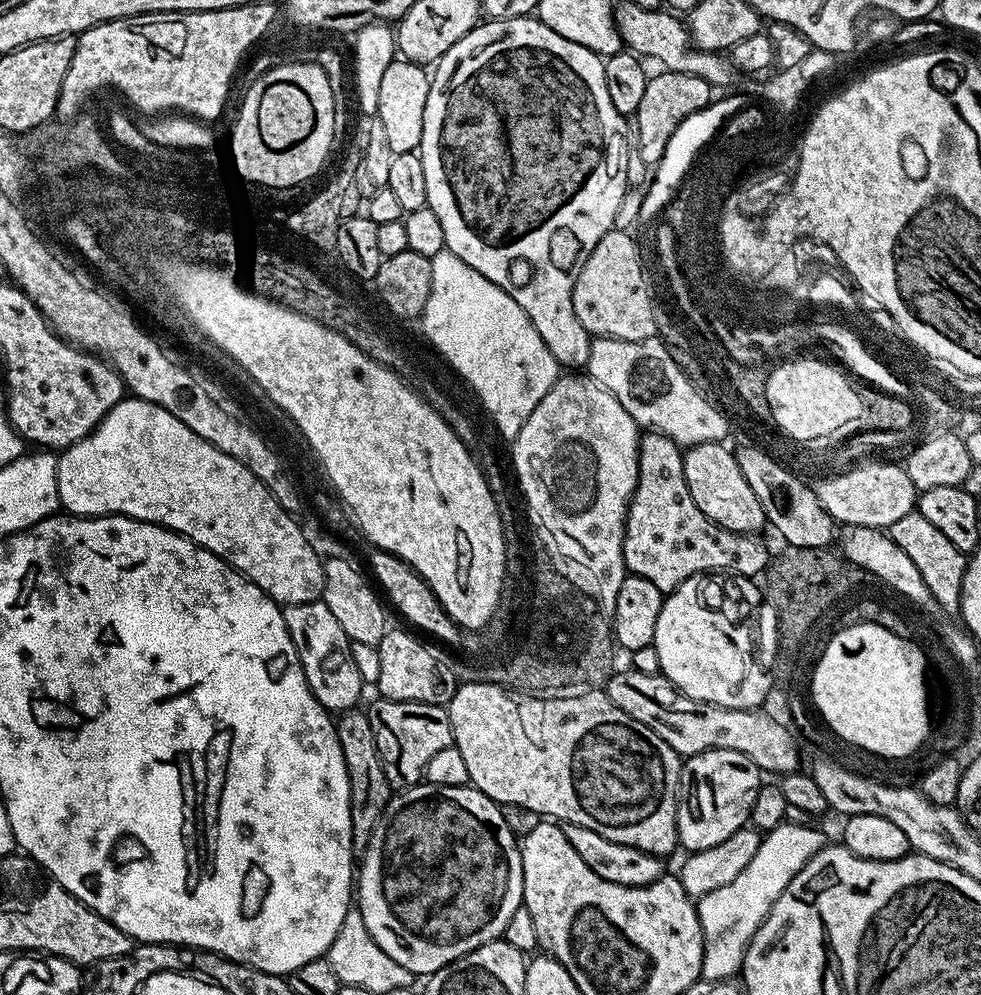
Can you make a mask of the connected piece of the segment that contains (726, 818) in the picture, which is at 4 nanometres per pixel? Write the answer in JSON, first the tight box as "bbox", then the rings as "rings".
{"bbox":[676,750,762,852],"rings":[[[710,750],[687,757],[680,770],[680,794],[676,802],[676,829],[681,849],[701,852],[749,823],[762,773],[754,761],[738,750]]]}

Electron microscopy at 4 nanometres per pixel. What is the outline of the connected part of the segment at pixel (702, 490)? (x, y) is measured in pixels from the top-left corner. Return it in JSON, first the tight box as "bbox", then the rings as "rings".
{"bbox":[684,443,766,534],"rings":[[[723,443],[695,444],[684,452],[684,473],[686,486],[690,486],[690,498],[694,498],[694,506],[719,528],[745,534],[759,533],[759,528],[766,524],[762,502],[758,502],[754,490],[750,490],[750,482],[742,478],[735,451],[724,447],[728,446]]]}

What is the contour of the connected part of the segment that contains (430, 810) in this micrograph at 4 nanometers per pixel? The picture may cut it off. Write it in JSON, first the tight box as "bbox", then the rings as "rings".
{"bbox":[354,782,524,978],"rings":[[[421,782],[412,788],[397,791],[388,801],[378,826],[374,826],[374,834],[370,838],[370,842],[363,848],[362,856],[364,856],[364,861],[361,864],[359,861],[358,864],[358,883],[354,888],[354,896],[358,901],[358,909],[366,930],[369,931],[370,938],[390,958],[420,978],[427,978],[437,972],[439,968],[445,968],[447,964],[472,952],[478,946],[489,944],[490,941],[503,937],[506,922],[510,922],[514,910],[522,907],[524,902],[524,871],[522,870],[518,838],[512,833],[510,826],[506,826],[503,807],[471,786],[459,788],[458,786],[438,786]]]}

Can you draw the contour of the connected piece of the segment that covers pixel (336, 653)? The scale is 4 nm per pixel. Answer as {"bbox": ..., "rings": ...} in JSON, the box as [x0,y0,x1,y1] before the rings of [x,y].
{"bbox":[282,598,366,714],"rings":[[[321,598],[301,604],[286,604],[282,611],[286,630],[290,630],[290,638],[300,655],[300,664],[304,667],[304,677],[316,701],[332,714],[355,709],[359,705],[356,703],[359,702],[360,695],[366,691],[366,685],[350,654],[352,641],[346,630],[338,626],[338,618],[334,618],[330,606],[326,606]]]}

